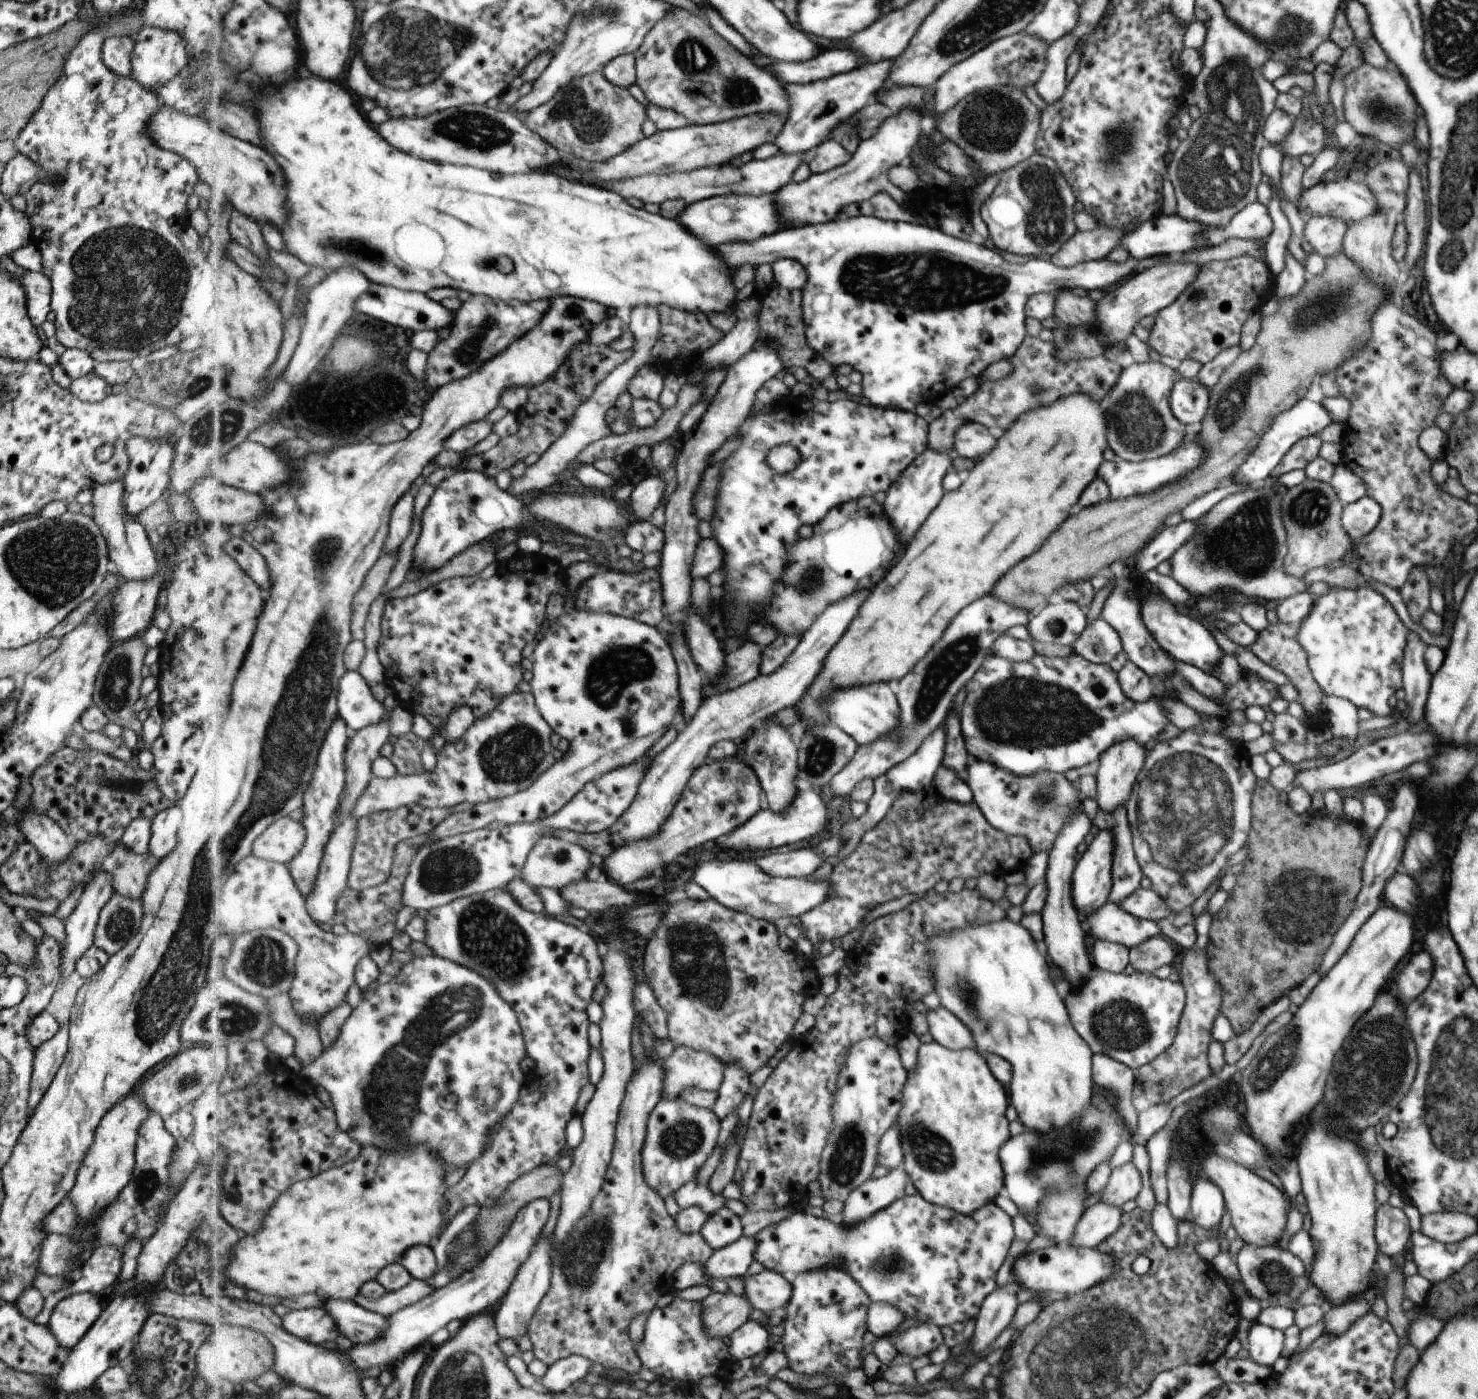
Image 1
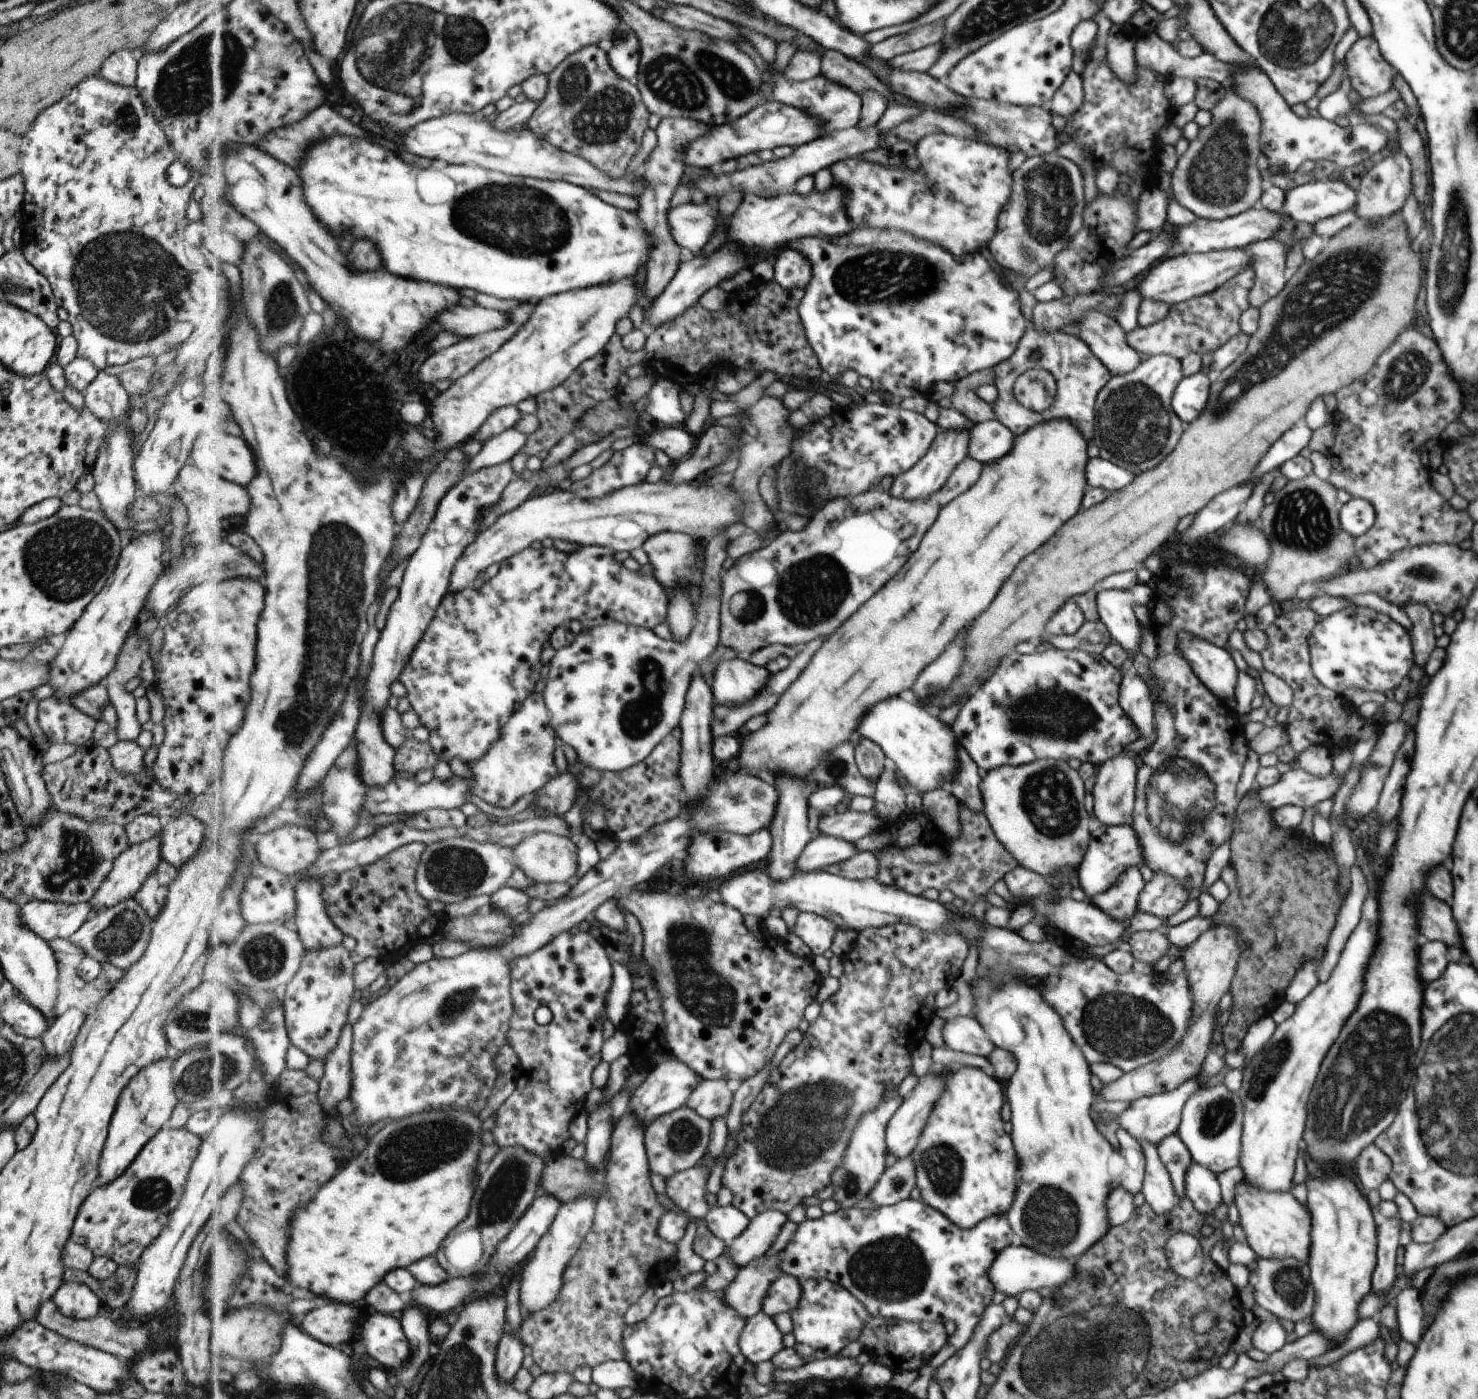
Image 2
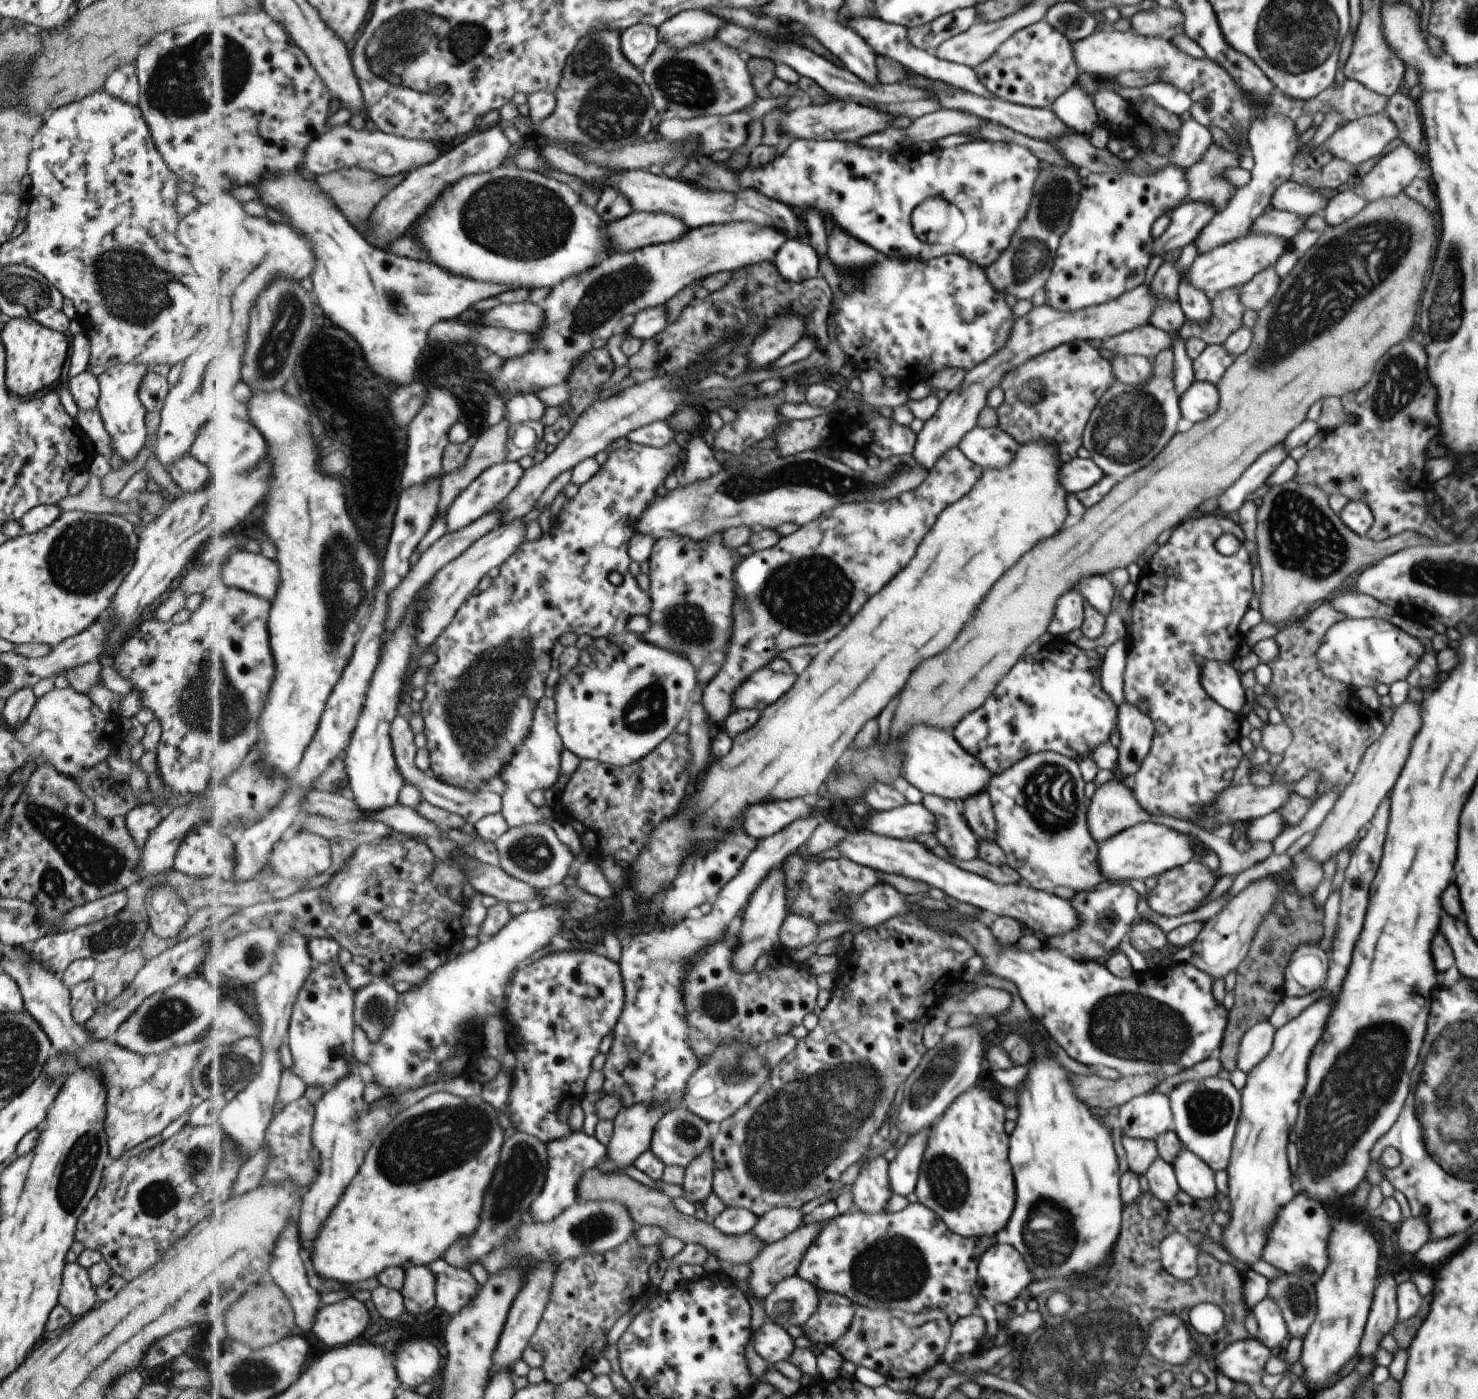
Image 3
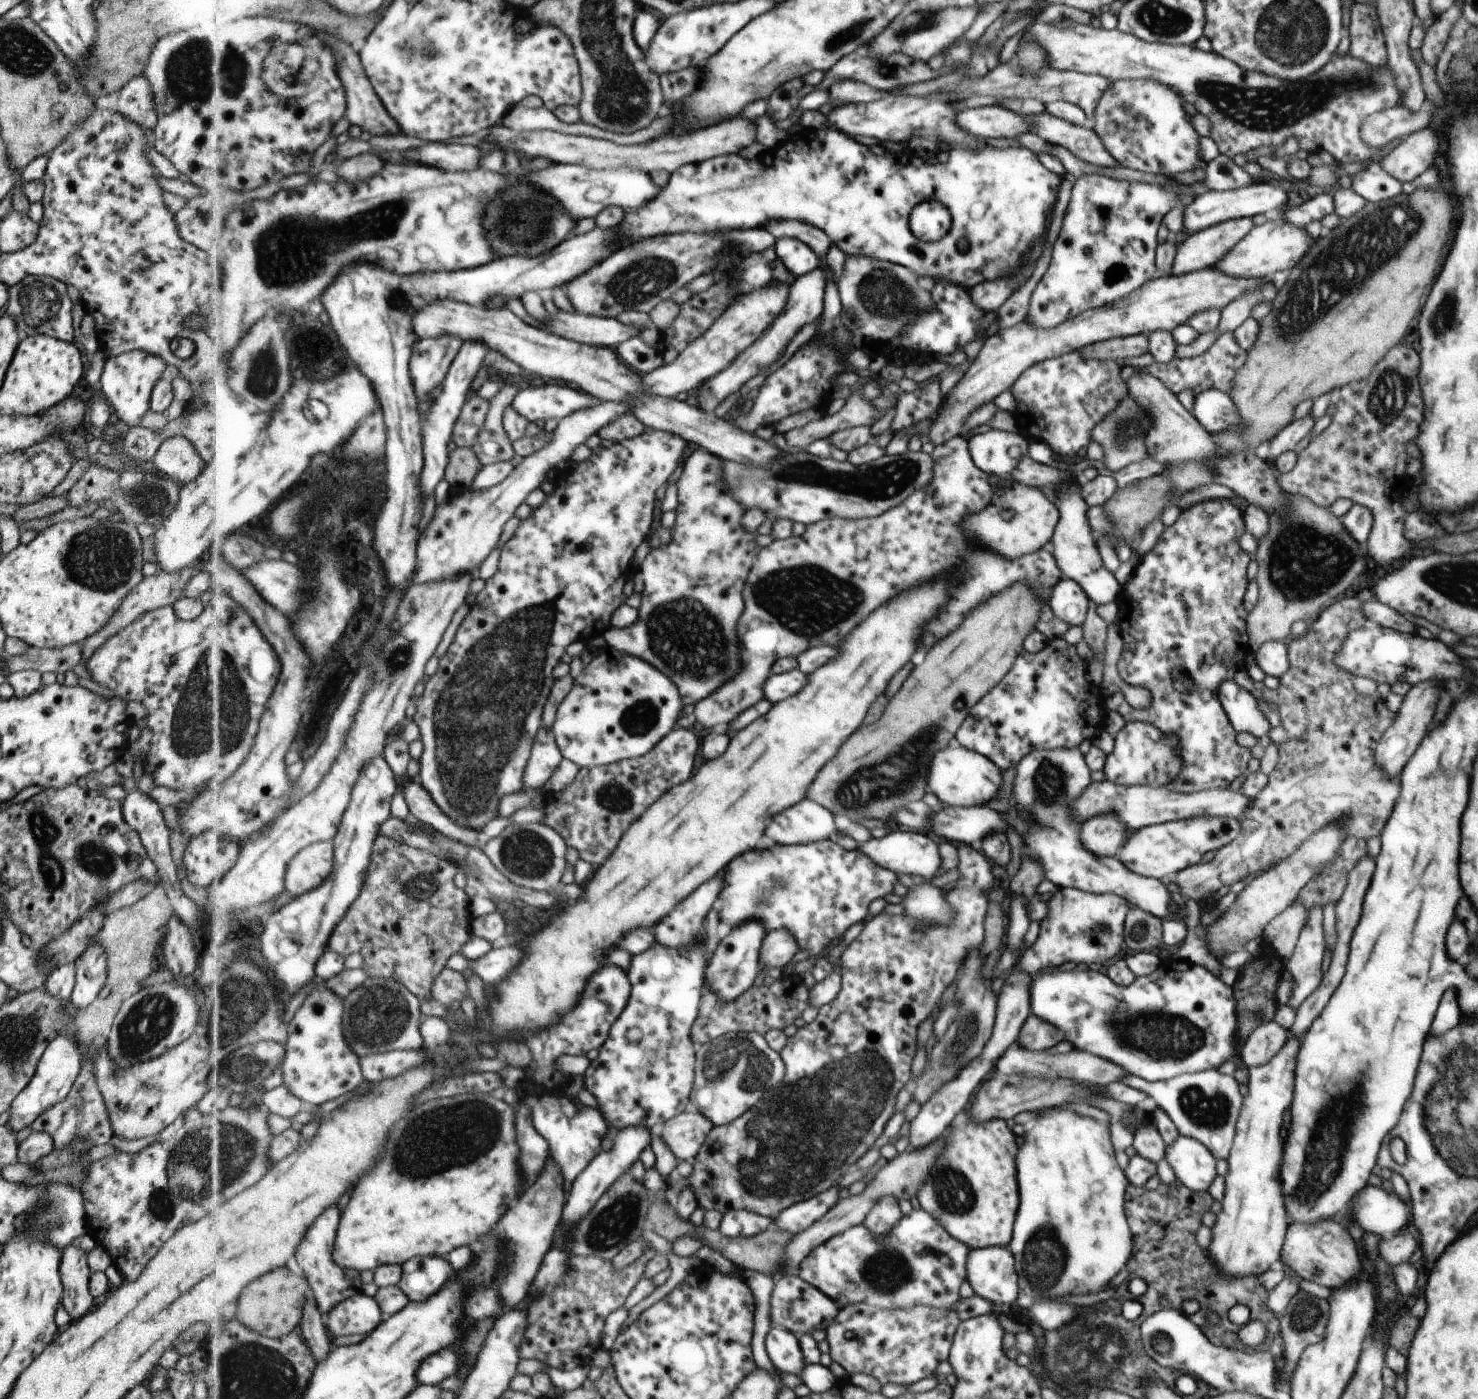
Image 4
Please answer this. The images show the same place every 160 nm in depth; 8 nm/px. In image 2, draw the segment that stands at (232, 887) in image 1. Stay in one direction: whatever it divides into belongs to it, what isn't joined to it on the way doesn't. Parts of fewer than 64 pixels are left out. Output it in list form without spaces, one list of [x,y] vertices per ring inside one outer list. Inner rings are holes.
[[[255,858],[255,868],[245,884],[245,890],[239,894],[241,898],[241,910],[243,910],[243,920],[247,925],[255,926],[261,924],[273,924],[288,922],[292,925],[297,916],[297,894],[296,882],[289,874],[283,874],[277,868],[265,866]],[[342,944],[307,950],[299,972],[281,992],[291,1043],[309,1054],[313,1060],[327,1060],[329,1052],[339,1043],[357,990],[355,968],[353,951],[347,951]]]

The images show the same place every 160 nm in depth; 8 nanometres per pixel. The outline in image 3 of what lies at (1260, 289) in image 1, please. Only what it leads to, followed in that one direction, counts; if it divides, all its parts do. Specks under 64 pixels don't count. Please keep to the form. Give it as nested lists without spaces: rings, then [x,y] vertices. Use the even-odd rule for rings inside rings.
[[[1226,289],[1210,295],[1211,314],[1206,324],[1198,326],[1194,322],[1184,320],[1178,335],[1185,340],[1189,337],[1203,340],[1206,345],[1223,344],[1233,331],[1242,324],[1245,310],[1238,300],[1237,289]],[[1149,322],[1143,327],[1102,340],[1100,348],[1112,352],[1115,356],[1141,355],[1149,358],[1149,356],[1157,356],[1163,349],[1173,348],[1173,344],[1174,337],[1170,333],[1155,328]]]

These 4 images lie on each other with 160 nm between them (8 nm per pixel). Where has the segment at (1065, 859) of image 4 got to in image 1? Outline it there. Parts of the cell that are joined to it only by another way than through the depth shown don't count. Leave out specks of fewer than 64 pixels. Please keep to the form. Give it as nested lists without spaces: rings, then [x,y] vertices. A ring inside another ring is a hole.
[[[971,759],[965,768],[963,781],[972,794],[972,801],[991,826],[1006,836],[1023,836],[1032,853],[1046,852],[1053,847],[1073,808],[1079,808],[1078,788],[1063,773],[1041,771],[1031,776],[1013,774],[990,764]]]

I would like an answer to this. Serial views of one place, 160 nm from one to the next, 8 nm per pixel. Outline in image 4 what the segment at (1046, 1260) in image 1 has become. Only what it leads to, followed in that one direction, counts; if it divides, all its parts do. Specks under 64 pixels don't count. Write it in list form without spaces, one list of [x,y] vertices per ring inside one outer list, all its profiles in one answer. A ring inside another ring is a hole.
[[[1006,1247],[971,1249],[966,1267],[966,1281],[976,1295],[995,1304],[1013,1304],[1017,1275],[1013,1255]]]

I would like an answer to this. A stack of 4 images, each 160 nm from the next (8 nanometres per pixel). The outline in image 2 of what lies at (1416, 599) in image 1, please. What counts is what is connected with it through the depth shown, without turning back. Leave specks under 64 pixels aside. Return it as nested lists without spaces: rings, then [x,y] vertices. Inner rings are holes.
[[[1403,604],[1401,607],[1409,621],[1411,640],[1414,645],[1415,666],[1424,668],[1429,654],[1435,648],[1431,612],[1423,604]]]

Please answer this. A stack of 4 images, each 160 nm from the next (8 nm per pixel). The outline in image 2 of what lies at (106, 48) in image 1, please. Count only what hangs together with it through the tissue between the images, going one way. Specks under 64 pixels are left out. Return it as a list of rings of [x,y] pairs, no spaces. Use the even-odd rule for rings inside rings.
[[[129,49],[115,50],[115,52],[111,52],[111,55],[103,60],[98,76],[113,82],[113,84],[134,86],[136,80],[136,60],[137,55]]]

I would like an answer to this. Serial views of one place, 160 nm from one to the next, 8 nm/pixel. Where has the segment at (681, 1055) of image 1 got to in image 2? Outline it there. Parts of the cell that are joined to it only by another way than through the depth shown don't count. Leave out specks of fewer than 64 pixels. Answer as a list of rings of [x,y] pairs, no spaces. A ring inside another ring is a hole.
[[[678,1058],[665,1061],[651,1071],[645,1082],[634,1090],[630,1110],[638,1117],[639,1121],[642,1121],[646,1132],[646,1128],[660,1116],[687,1106],[691,1093],[699,1083],[701,1083],[701,1076],[687,1063]]]

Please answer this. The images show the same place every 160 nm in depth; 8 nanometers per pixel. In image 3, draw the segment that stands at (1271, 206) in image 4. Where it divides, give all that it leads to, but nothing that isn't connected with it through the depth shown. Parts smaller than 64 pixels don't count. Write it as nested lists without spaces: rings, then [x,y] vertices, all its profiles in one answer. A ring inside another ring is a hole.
[[[1289,180],[1273,189],[1270,204],[1275,210],[1305,215],[1306,218],[1321,214],[1326,205],[1325,199],[1317,191]],[[1183,201],[1169,213],[1169,224],[1156,238],[1154,251],[1163,256],[1175,248],[1191,243],[1198,232],[1213,218],[1216,210],[1207,203]]]

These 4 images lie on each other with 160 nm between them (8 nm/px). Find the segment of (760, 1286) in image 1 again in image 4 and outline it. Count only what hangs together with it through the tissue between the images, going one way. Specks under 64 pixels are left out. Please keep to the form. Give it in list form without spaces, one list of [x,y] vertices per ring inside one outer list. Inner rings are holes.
[[[783,1275],[776,1281],[770,1302],[771,1322],[779,1323],[799,1336],[816,1330],[827,1330],[842,1309],[842,1306],[830,1296],[810,1285],[800,1276],[793,1275]]]

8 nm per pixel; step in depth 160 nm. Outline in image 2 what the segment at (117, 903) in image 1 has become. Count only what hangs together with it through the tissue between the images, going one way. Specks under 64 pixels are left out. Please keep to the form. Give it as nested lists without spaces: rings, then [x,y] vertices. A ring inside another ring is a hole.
[[[126,899],[89,916],[67,941],[81,948],[86,957],[99,964],[107,962],[116,968],[125,969],[135,960],[139,960],[139,956],[143,954],[149,926],[149,916],[133,902],[133,899]]]

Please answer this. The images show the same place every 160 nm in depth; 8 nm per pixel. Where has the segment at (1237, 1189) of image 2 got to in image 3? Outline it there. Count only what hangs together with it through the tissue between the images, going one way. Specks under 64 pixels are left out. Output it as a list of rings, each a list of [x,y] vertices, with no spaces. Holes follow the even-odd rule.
[[[1300,1194],[1283,1205],[1271,1228],[1270,1239],[1263,1247],[1262,1259],[1285,1275],[1297,1275],[1308,1283],[1315,1284],[1321,1279],[1327,1263],[1330,1263],[1330,1254],[1327,1252],[1327,1241],[1332,1229],[1329,1214],[1317,1202]]]

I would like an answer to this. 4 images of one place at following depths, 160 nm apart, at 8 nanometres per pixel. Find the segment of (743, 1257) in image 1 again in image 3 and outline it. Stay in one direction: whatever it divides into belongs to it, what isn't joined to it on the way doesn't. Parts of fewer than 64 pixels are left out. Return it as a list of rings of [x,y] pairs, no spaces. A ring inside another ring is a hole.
[[[777,1207],[760,1217],[753,1232],[767,1245],[780,1241],[803,1225],[805,1212],[795,1207]]]

